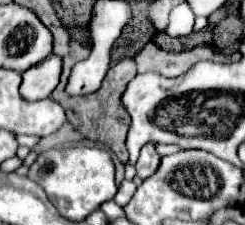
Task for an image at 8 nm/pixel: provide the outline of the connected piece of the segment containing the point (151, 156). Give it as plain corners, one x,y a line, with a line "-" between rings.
146,143
144,153
140,153
135,165
138,177
140,179
150,177
150,173
154,173
158,169
158,159
160,159
160,155
154,151
154,143

